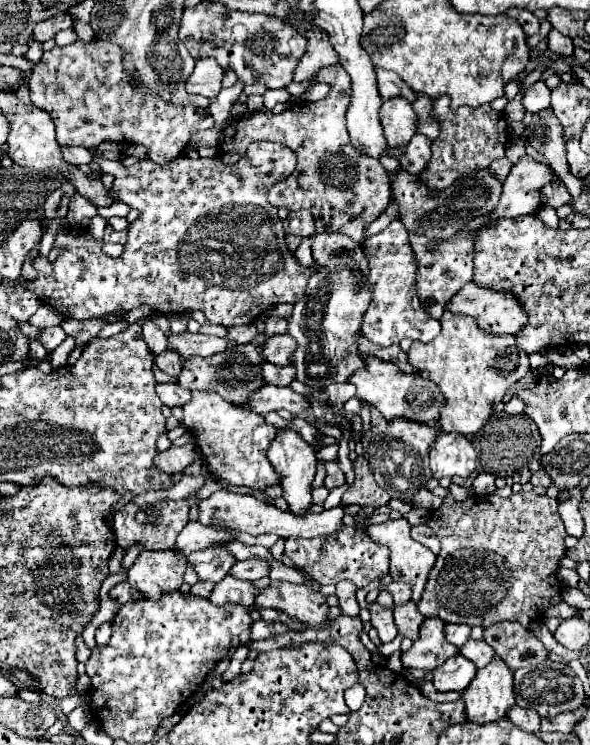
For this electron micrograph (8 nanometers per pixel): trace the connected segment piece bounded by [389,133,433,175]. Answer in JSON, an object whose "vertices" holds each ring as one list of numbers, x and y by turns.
{"vertices":[[415,133,413,139,409,141,409,145,401,151,389,151,389,155,397,157,401,161,401,167,413,175,417,175,419,171,425,169,425,163,429,163,429,155,431,155,431,143,425,135]]}

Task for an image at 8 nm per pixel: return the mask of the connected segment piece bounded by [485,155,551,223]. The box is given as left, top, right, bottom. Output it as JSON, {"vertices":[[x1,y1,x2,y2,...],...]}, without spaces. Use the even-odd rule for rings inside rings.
{"vertices":[[527,155,519,159,503,183,497,209,485,217,485,223,493,223,493,219,535,215,541,207,541,189,551,181,549,175,547,167,539,165,539,161,533,161]]}

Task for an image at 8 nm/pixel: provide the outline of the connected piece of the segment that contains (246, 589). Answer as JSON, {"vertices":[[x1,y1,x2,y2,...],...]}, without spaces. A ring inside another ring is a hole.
{"vertices":[[227,575,221,583,215,585,209,601,217,607,223,607,225,603,243,603,243,607,251,607,253,599,257,597,257,589,249,581,239,581,231,575]]}

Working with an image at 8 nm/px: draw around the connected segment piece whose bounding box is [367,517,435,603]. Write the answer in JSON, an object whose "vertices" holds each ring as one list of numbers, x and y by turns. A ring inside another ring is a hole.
{"vertices":[[405,517,397,519,397,521,385,521,385,523,379,523,379,525,369,525,367,527,367,533,381,545,387,545,391,549,391,567,389,567,389,575,393,577,393,581,401,581,401,583,407,583,413,591,413,601,417,603,417,599,421,599,423,595,423,589,425,589,425,579,429,577,429,571,433,569,433,563,435,563,435,553,413,541,411,535,409,535,409,529,411,525,407,523]]}

